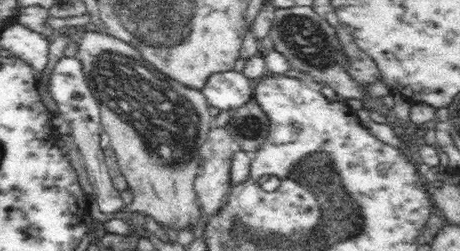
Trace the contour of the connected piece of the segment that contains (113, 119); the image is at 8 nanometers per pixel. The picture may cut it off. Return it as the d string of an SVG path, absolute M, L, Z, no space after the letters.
M88 28L82 34L82 40L78 42L78 60L84 64L84 74L88 80L88 86L94 94L94 98L100 102L100 114L102 114L102 126L104 132L110 136L110 152L114 152L120 172L126 178L128 186L134 190L134 202L126 206L128 212L144 212L146 216L154 216L158 222L172 224L176 228L200 228L200 216L202 210L196 202L196 176L200 170L200 156L196 150L208 140L208 134L212 130L210 120L212 112L208 110L208 100L202 90L192 90L182 86L180 82L172 80L164 72L160 72L156 66L152 66L148 60L142 58L142 54L130 46L128 42L100 34L98 30Z

